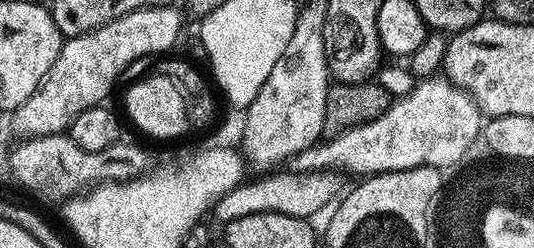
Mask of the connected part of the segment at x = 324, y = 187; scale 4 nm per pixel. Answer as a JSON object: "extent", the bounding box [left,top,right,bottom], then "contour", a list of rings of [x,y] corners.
{"extent":[215,169,338,224],"contour":[[[285,169],[282,174],[262,173],[254,182],[242,181],[241,185],[227,192],[227,196],[220,198],[215,207],[218,223],[224,224],[231,220],[239,220],[239,216],[251,216],[263,212],[275,212],[309,220],[312,219],[312,214],[319,213],[329,201],[332,203],[338,197],[337,174],[332,169],[313,171]]]}

